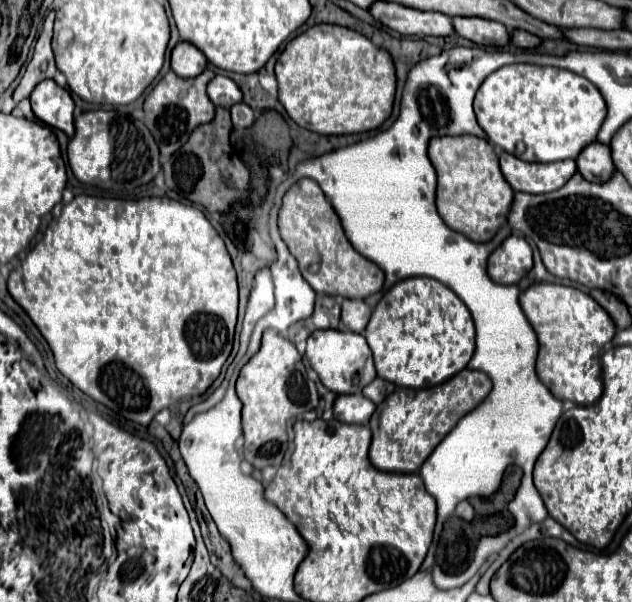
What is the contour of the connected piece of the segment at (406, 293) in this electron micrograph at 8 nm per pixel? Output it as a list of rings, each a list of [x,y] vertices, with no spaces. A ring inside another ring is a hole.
[[[410,277],[396,283],[376,305],[364,337],[372,349],[378,377],[410,389],[430,389],[448,381],[468,365],[474,353],[474,321],[468,307],[452,293],[452,289],[430,277]]]

